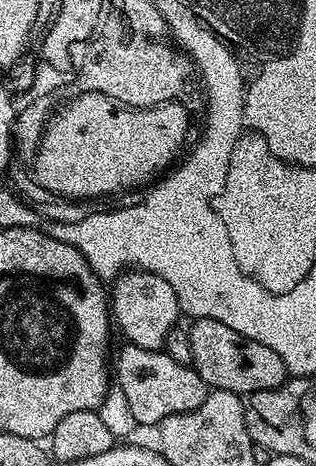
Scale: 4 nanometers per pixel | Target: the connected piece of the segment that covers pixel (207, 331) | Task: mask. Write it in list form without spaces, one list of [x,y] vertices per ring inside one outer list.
[[[195,318],[190,323],[187,328],[189,347],[193,350],[190,367],[207,383],[208,389],[250,394],[276,388],[288,379],[289,373],[283,359],[269,350],[269,346],[245,338],[237,334],[237,330],[229,330],[225,322],[217,322],[213,318]]]

